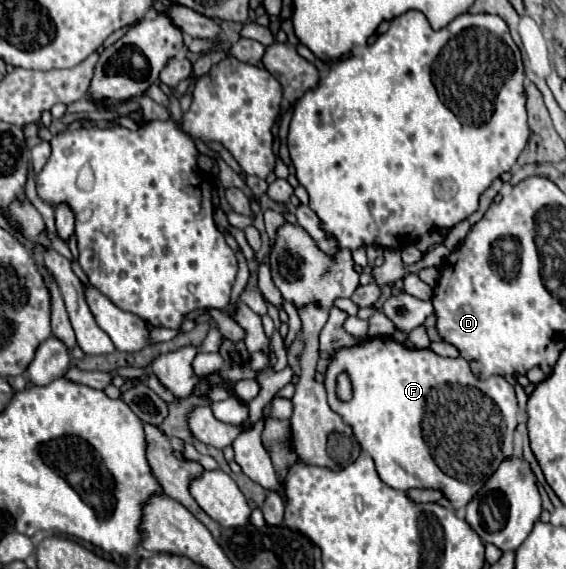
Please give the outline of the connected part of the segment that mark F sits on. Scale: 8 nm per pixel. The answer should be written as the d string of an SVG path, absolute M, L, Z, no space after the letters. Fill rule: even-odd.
M369 337L357 345L341 347L329 359L325 389L329 395L329 407L353 429L361 449L373 457L381 481L393 489L441 489L451 501L453 509L459 509L473 499L499 463L513 455L513 431L517 427L517 397L513 385L501 375L487 379L475 377L471 363L463 357L449 359L433 353L431 349L411 349L397 343L393 337ZM341 371L347 371L353 383L353 399L347 403L339 401L335 393L335 381ZM433 449L439 451L441 461L445 463L439 465L435 461Z

